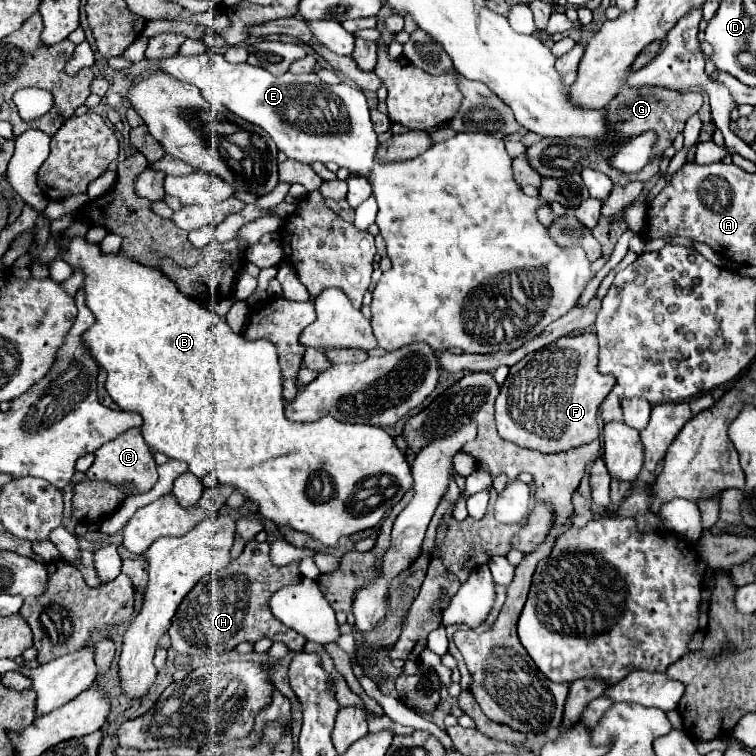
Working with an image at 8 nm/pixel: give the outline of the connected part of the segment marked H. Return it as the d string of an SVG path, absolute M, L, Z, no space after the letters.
M248 542L238 560L232 560L232 564L224 570L204 576L194 586L194 590L180 604L168 630L172 648L176 652L188 656L202 656L206 654L206 648L210 652L230 652L240 642L258 642L262 638L282 642L290 650L304 650L306 638L296 630L286 628L272 616L268 608L268 600L274 590L286 584L296 584L302 578L298 562L292 562L288 566L274 566L268 558L268 548L268 542Z

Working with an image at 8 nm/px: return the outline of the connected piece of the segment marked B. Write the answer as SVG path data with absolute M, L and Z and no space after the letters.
M74 238L70 242L70 248L64 254L64 260L68 264L72 264L74 268L80 266L86 272L86 280L84 280L86 302L88 302L88 308L96 316L96 324L84 334L84 340L90 346L94 360L98 364L102 364L108 372L106 390L122 410L138 412L144 418L144 424L140 430L142 430L142 436L150 448L166 454L168 458L186 462L188 470L198 478L204 478L208 472L214 472L218 476L220 484L232 486L234 490L242 492L252 504L256 504L260 518L264 518L276 526L290 526L298 532L306 532L308 536L322 542L324 546L336 546L342 536L350 538L352 534L374 528L376 524L382 522L382 518L386 514L386 502L398 502L402 498L402 494L408 492L408 488L412 488L410 466L386 430L382 430L378 426L338 422L332 416L324 416L316 422L292 422L286 418L286 400L282 398L282 388L284 388L282 368L278 362L276 346L270 340L264 340L264 338L246 340L242 334L232 332L228 322L224 318L220 318L218 314L210 312L210 308L200 306L200 304L192 302L190 298L186 298L176 288L176 284L172 280L168 280L164 274L160 274L158 270L152 270L142 264L132 264L132 260L126 260L126 256L118 256L118 254L102 256L100 246L88 244L84 238Z

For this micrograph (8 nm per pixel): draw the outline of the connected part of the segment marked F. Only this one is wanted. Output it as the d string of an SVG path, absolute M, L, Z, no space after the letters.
M594 334L564 336L510 368L496 398L496 428L504 440L538 452L566 452L598 438L602 400L614 388L614 378L598 372L598 340Z

